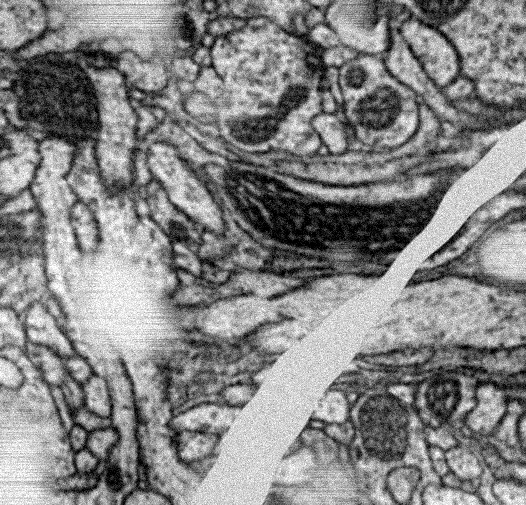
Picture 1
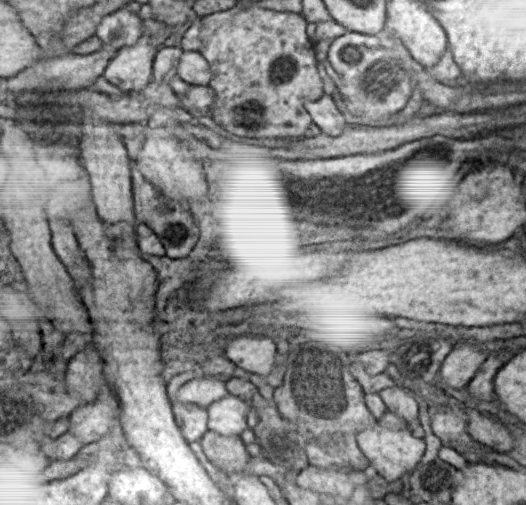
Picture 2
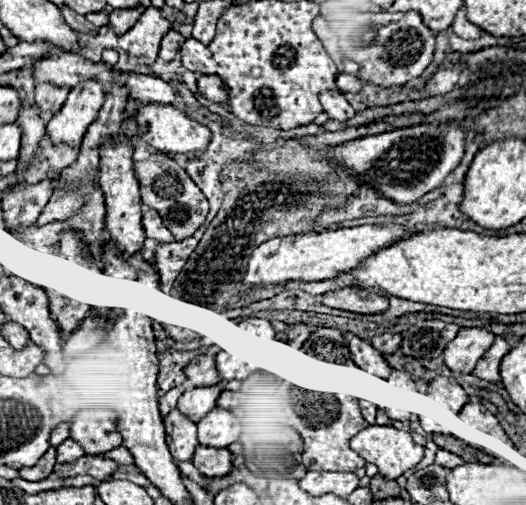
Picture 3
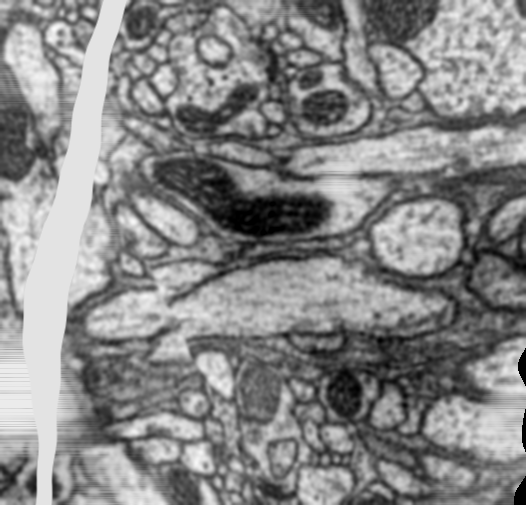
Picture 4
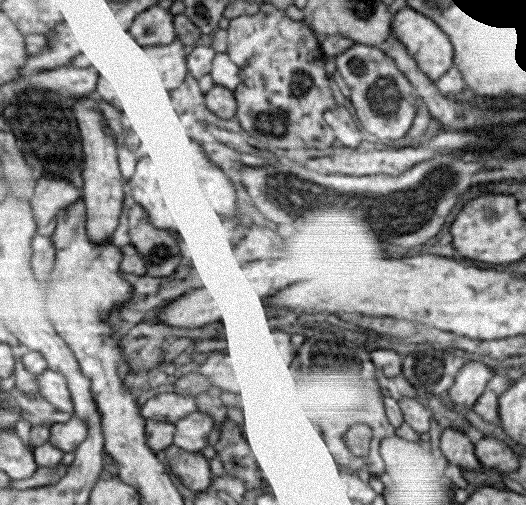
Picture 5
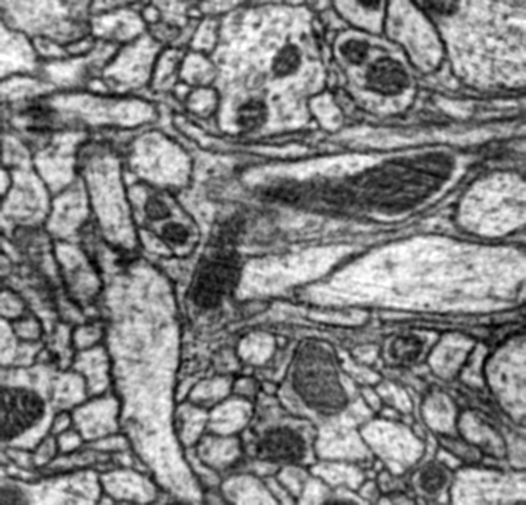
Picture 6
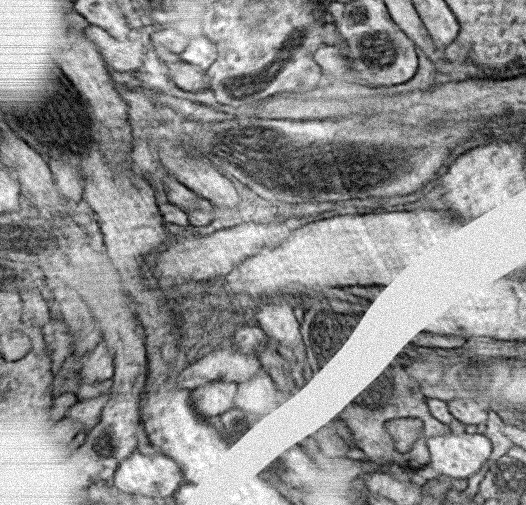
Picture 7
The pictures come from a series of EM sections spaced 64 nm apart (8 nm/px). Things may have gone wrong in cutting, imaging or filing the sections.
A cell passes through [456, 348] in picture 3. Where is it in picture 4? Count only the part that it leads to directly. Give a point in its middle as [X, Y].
[388, 413]

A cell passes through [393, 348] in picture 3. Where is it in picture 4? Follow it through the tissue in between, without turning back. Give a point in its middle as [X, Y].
[304, 392]

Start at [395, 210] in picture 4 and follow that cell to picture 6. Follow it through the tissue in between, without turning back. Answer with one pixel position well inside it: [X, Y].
[497, 205]

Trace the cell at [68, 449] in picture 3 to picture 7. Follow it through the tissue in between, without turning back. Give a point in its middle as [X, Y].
[60, 433]

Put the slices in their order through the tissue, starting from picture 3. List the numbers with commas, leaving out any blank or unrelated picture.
3, 6, 2, 5, 1, 7, 4

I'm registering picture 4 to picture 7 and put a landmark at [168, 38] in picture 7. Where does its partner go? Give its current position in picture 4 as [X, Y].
[140, 61]

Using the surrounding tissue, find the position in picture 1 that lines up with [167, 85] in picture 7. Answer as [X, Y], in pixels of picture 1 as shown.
[178, 108]

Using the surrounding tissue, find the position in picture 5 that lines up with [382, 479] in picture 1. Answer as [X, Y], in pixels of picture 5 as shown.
[340, 433]

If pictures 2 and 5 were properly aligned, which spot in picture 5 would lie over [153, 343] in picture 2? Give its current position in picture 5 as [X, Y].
[124, 357]

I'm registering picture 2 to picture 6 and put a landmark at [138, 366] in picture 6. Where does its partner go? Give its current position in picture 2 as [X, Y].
[127, 366]

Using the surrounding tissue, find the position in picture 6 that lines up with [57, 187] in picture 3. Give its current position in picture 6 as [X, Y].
[52, 211]

